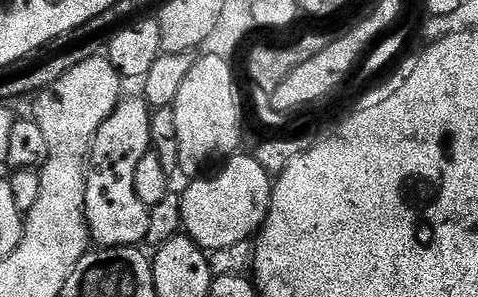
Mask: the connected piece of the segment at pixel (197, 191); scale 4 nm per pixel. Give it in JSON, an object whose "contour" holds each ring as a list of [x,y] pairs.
{"contour":[[[234,155],[215,177],[207,181],[194,181],[186,190],[181,190],[182,229],[203,251],[220,247],[232,247],[232,243],[250,241],[254,229],[267,220],[272,192],[271,174],[260,167],[257,156]]]}

